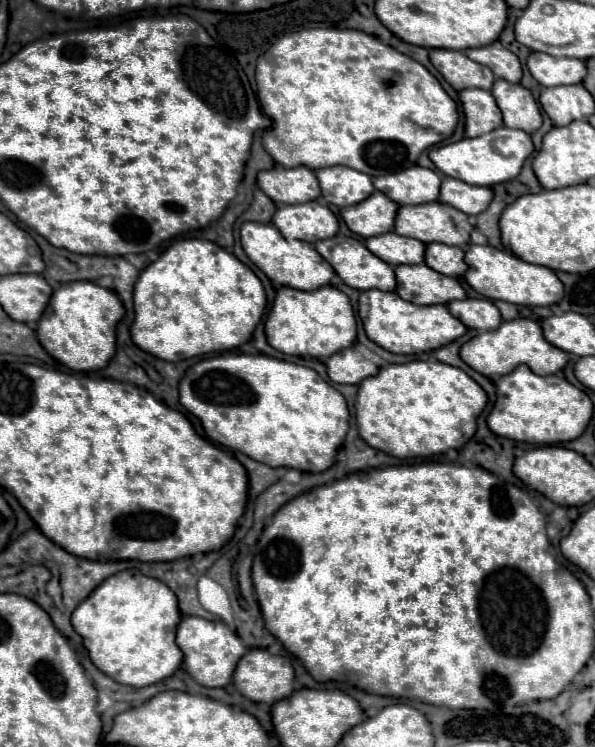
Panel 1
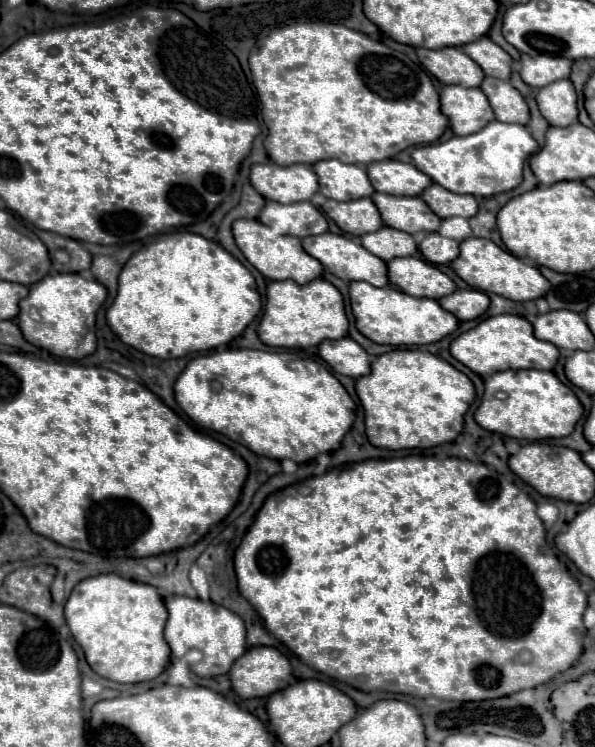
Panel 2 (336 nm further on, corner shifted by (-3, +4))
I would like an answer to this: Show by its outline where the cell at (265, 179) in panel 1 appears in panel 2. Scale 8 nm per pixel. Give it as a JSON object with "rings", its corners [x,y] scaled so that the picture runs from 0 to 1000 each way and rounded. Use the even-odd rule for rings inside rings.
{"rings":[[[424,221],[420,245],[444,266],[464,272],[518,269],[534,256],[534,237],[518,221]]]}

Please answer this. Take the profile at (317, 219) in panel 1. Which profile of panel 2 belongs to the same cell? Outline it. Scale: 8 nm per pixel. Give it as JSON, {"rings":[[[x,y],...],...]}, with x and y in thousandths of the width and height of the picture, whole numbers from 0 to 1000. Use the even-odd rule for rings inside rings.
{"rings":[[[454,269],[437,282],[434,296],[440,296],[444,301],[450,301],[454,307],[474,315],[494,315],[504,320],[514,315],[548,312],[551,307],[545,288],[518,269],[487,272],[487,274]]]}

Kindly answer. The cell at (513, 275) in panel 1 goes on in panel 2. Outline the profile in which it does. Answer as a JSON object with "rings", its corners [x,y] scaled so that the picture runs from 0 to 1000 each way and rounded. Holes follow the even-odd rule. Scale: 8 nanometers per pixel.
{"rings":[[[807,317],[780,320],[773,325],[773,341],[756,355],[766,363],[766,368],[797,387],[813,392],[834,392],[861,403],[894,403],[914,398],[918,390],[924,387],[921,373],[904,363],[901,355],[884,352],[881,347],[840,333],[824,320],[807,320]]]}

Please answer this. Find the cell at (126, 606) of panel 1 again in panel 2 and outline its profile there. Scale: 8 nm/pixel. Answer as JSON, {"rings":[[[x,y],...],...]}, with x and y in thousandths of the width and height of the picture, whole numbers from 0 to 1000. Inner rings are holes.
{"rings":[[[192,767],[134,778],[111,805],[111,831],[121,853],[141,869],[145,885],[168,906],[195,914],[235,914],[266,906],[286,885],[276,857],[279,813],[255,783]]]}

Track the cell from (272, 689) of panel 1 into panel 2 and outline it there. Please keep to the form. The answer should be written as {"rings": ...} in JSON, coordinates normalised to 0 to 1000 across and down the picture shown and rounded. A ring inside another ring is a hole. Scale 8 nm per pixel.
{"rings":[[[420,866],[387,896],[387,912],[407,936],[450,933],[491,909],[487,885],[461,866]]]}

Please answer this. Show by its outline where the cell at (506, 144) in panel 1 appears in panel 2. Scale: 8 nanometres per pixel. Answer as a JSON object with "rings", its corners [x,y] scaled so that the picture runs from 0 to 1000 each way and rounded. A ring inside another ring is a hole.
{"rings":[[[824,162],[810,175],[783,181],[783,183],[760,183],[746,191],[723,191],[699,197],[692,202],[692,218],[699,226],[716,232],[726,242],[733,242],[739,250],[770,258],[770,261],[797,261],[797,264],[830,264],[837,258],[857,256],[877,245],[877,226],[881,216],[904,199],[904,191],[891,181],[891,175],[881,167],[857,167],[844,162]]]}

